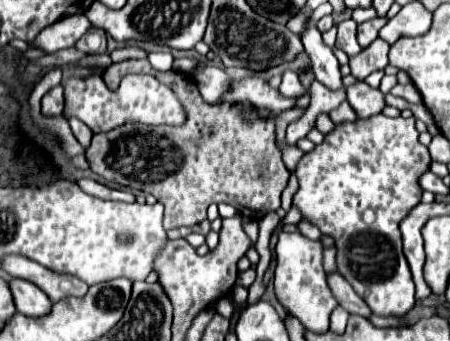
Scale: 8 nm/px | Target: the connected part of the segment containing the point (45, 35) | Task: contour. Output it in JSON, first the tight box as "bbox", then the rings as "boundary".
{"bbox":[28,16,92,54],"boundary":[[[68,16],[62,18],[48,28],[44,28],[32,42],[28,42],[32,48],[42,50],[44,54],[52,54],[62,48],[70,48],[76,44],[76,40],[90,28],[92,24],[84,16]]]}

